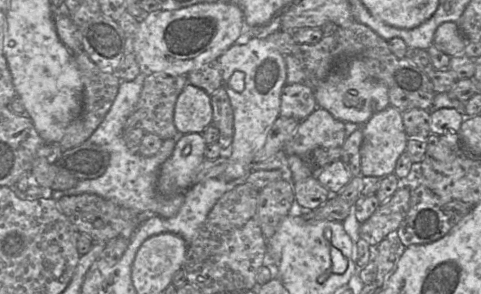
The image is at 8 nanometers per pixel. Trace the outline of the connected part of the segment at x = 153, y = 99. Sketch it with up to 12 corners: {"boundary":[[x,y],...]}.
{"boundary":[[147,74],[131,116],[145,133],[174,138],[186,76]]}

